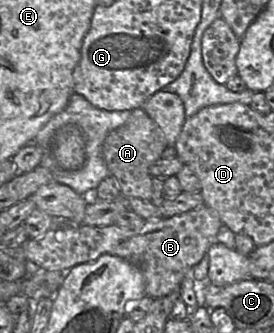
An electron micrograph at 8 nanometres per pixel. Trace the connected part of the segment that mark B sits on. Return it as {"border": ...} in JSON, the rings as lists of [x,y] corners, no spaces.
{"border":[[[205,205],[171,218],[146,221],[140,229],[117,225],[92,227],[66,225],[52,228],[40,239],[29,239],[23,245],[27,261],[49,271],[69,271],[73,267],[97,260],[103,254],[121,257],[137,267],[144,279],[145,294],[164,298],[175,290],[187,273],[207,254],[223,225],[218,213]]]}

